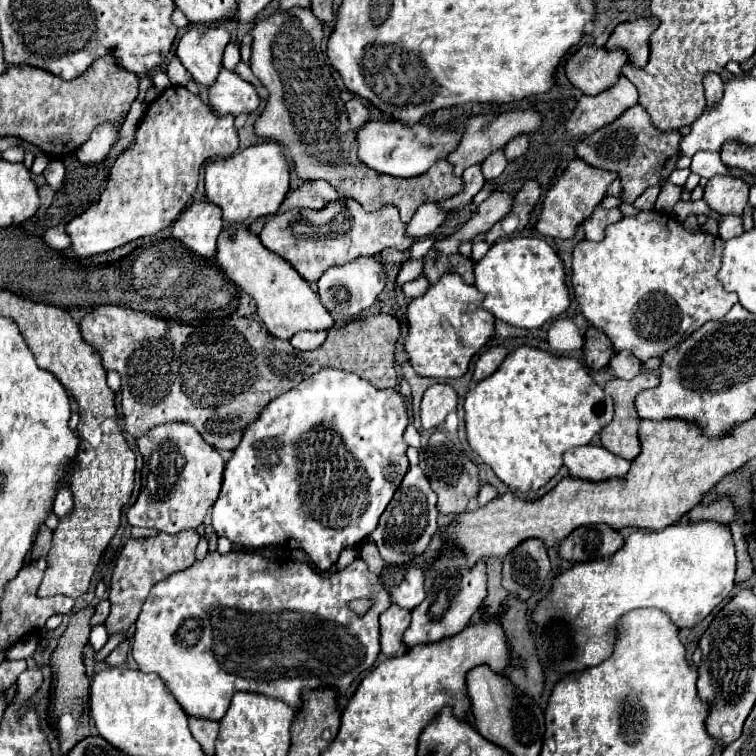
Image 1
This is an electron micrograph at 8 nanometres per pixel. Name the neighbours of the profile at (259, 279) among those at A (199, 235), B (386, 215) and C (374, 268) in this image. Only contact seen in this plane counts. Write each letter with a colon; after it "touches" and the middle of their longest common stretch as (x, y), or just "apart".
A: touches (217, 242)
B: touches (283, 259)
C: touches (323, 305)

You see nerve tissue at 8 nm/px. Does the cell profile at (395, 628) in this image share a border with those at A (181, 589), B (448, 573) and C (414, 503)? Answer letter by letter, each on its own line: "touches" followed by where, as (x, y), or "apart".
A: touches (379, 628)
B: touches (405, 630)
C: apart

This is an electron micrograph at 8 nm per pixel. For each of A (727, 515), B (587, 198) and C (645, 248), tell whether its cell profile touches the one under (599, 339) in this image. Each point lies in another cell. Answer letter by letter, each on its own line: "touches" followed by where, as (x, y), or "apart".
A: apart
B: apart
C: touches (605, 335)

